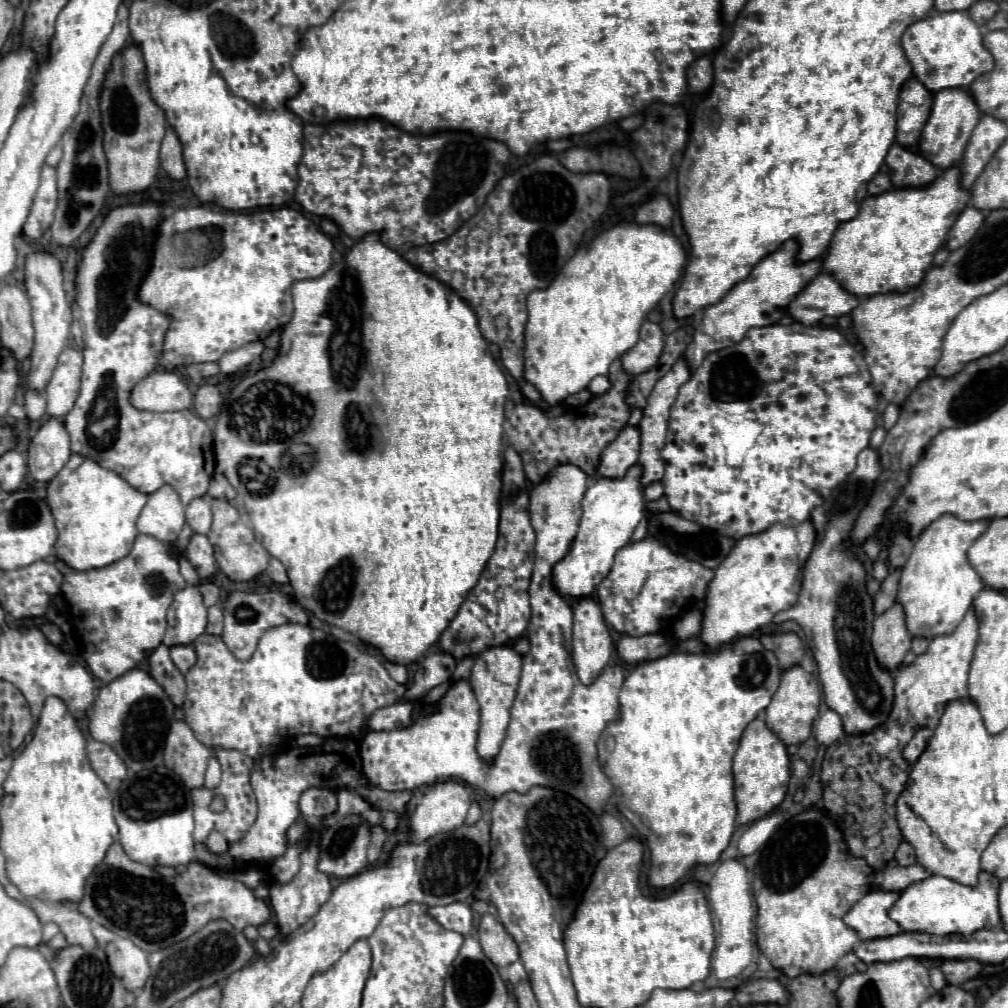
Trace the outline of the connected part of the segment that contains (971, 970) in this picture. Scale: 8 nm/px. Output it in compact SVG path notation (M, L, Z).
M944 960L940 968L948 984L960 986L962 982L974 978L980 972L982 964L978 964L976 960Z

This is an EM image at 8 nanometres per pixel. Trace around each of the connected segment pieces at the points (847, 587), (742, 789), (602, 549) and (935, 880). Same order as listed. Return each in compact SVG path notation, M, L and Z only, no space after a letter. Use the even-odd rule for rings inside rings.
M866 448L858 456L856 470L848 480L834 490L834 494L812 512L816 528L816 546L806 562L806 580L794 608L780 612L776 622L796 620L811 646L818 665L818 679L823 698L830 710L850 710L842 716L846 734L870 732L878 726L878 710L888 710L888 698L892 698L892 676L880 668L872 648L872 598L866 592L866 570L862 564L846 552L842 544L854 526L858 512L866 506L874 482L880 476L878 452Z
M756 718L746 726L740 738L740 746L734 754L732 772L734 772L734 794L738 806L738 824L744 826L758 818L764 818L784 800L790 780L790 758L782 740L772 730L766 728L764 720Z
M632 466L620 480L598 478L590 484L582 500L582 518L578 534L568 554L552 568L552 586L558 594L570 598L592 596L598 584L608 576L616 552L630 542L632 532L644 518L646 500L640 488L640 474L640 466Z
M980 872L978 886L962 886L944 876L928 876L910 888L900 892L900 898L890 908L888 916L904 930L904 932L924 932L934 936L950 936L962 934L970 936L984 928L1000 926L998 914L998 878L988 872Z

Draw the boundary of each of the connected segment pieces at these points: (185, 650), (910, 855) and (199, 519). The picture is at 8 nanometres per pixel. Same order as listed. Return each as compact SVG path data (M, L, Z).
M172 646L170 658L176 664L176 668L182 674L186 674L196 664L196 650L194 650L194 646Z
M902 842L894 854L894 860L898 862L898 866L910 866L916 862L916 854L914 848L908 842Z
M198 498L192 500L186 506L186 522L196 534L208 534L210 524L212 524L212 512L210 512L210 502L208 498Z

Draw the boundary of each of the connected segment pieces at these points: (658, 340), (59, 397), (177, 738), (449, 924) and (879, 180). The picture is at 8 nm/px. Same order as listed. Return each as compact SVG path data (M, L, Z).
M647 320L640 328L640 338L638 338L636 346L630 348L630 352L626 352L620 358L622 368L634 376L642 374L642 372L654 368L654 364L658 362L658 358L662 354L662 348L664 348L664 334L662 334L660 326Z
M76 348L62 350L58 366L46 386L46 412L54 418L64 418L78 398L82 374L82 352Z
M174 720L164 746L166 768L174 770L188 788L202 788L208 758L210 750L196 740L190 726L184 720Z
M462 902L428 908L428 914L436 922L440 922L446 930L454 930L462 936L466 936L472 928L472 910L468 904L462 904Z
M880 172L876 174L870 184L868 184L868 194L882 194L882 192L888 192L892 188L892 182L890 182L890 176Z

